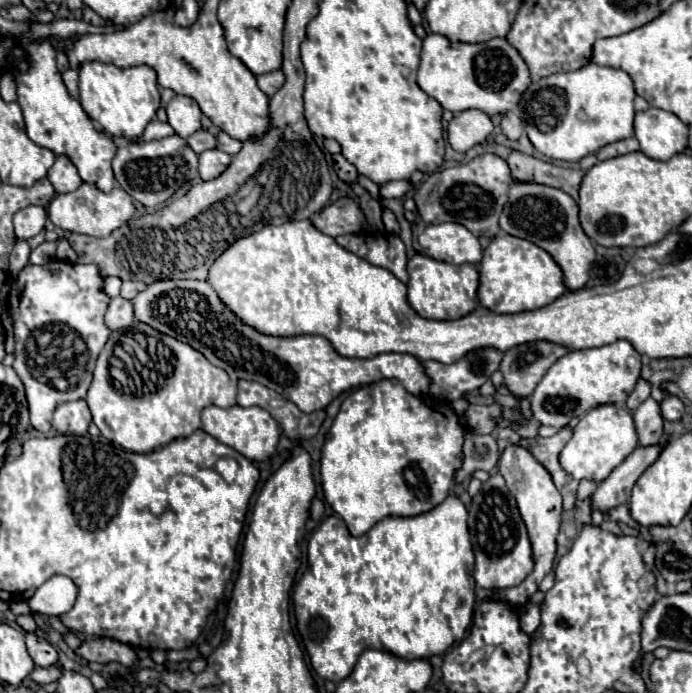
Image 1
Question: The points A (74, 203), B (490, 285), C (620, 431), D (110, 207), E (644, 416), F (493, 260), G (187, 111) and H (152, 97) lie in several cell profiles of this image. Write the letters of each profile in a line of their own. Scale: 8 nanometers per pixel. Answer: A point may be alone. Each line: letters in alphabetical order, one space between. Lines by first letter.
A D
B F
C
E
G
H

